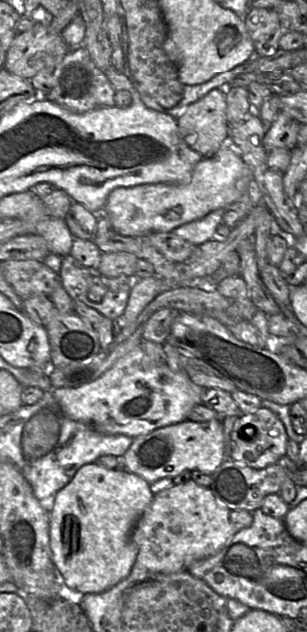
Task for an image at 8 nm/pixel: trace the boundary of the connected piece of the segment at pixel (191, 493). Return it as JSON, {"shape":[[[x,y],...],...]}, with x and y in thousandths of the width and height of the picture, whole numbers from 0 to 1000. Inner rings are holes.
{"shape":[[[629,759],[590,767],[570,766],[508,780],[492,797],[450,823],[430,845],[450,864],[436,896],[528,908],[612,903],[632,889],[704,877],[772,842],[749,826],[749,810],[752,807],[707,791],[684,771],[645,767]]]}

